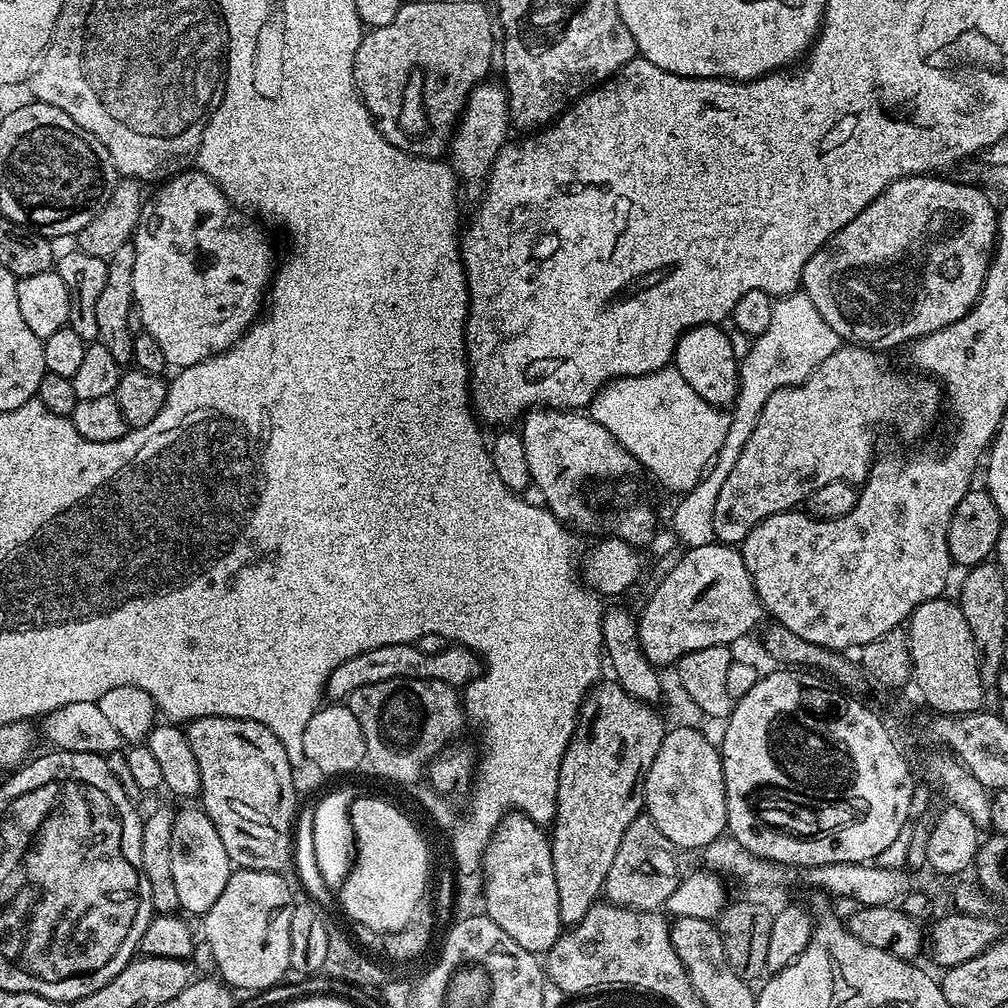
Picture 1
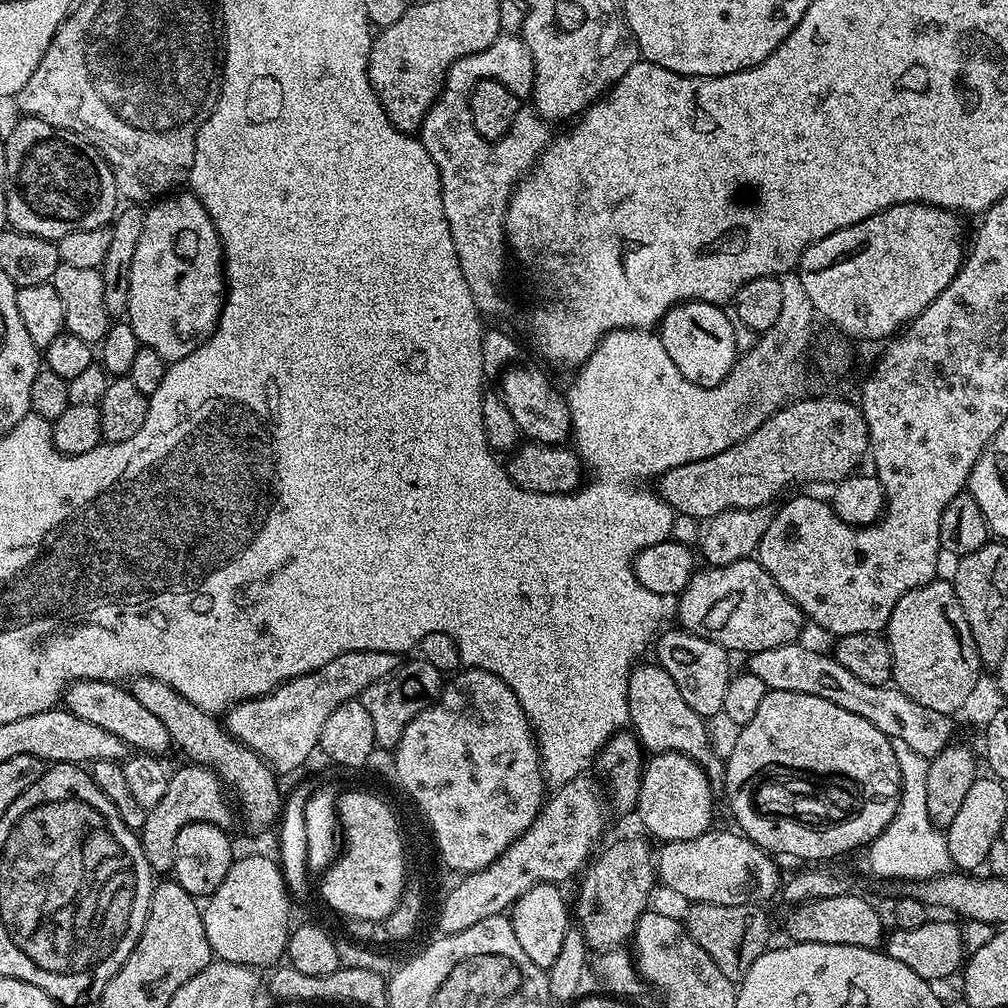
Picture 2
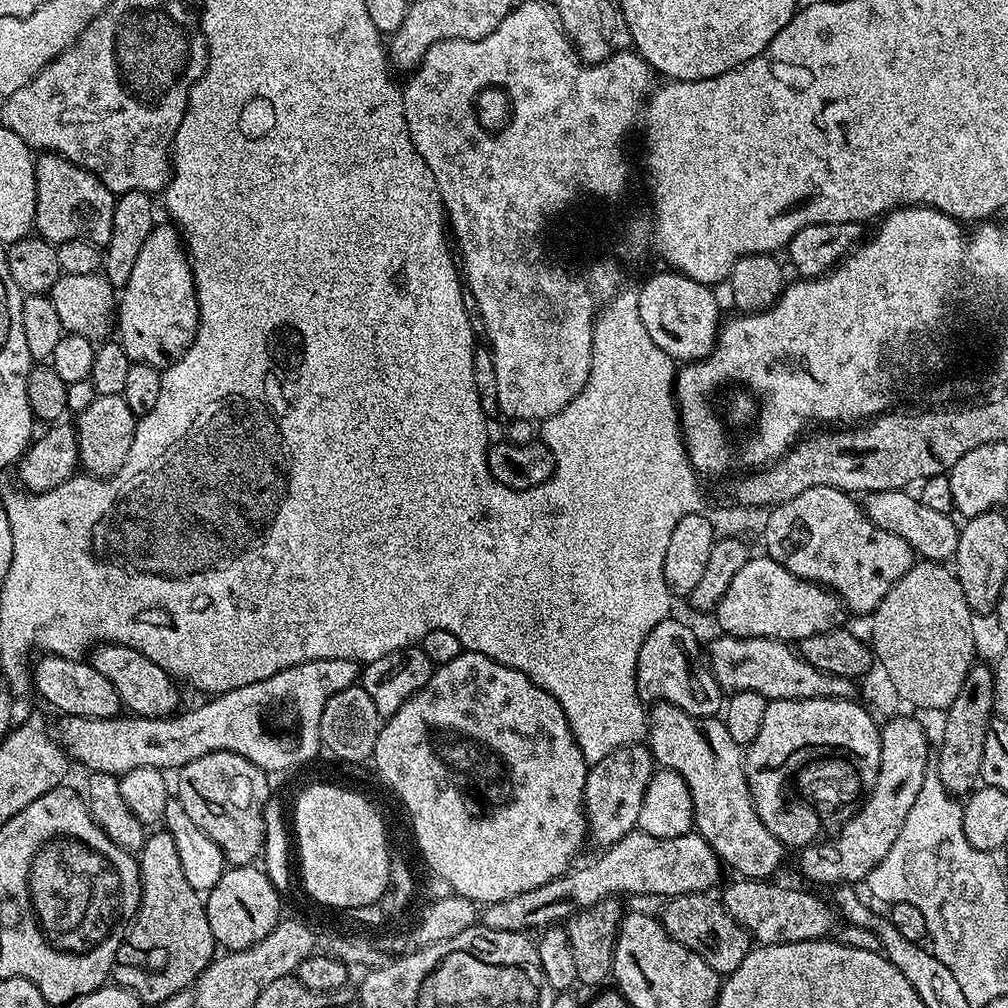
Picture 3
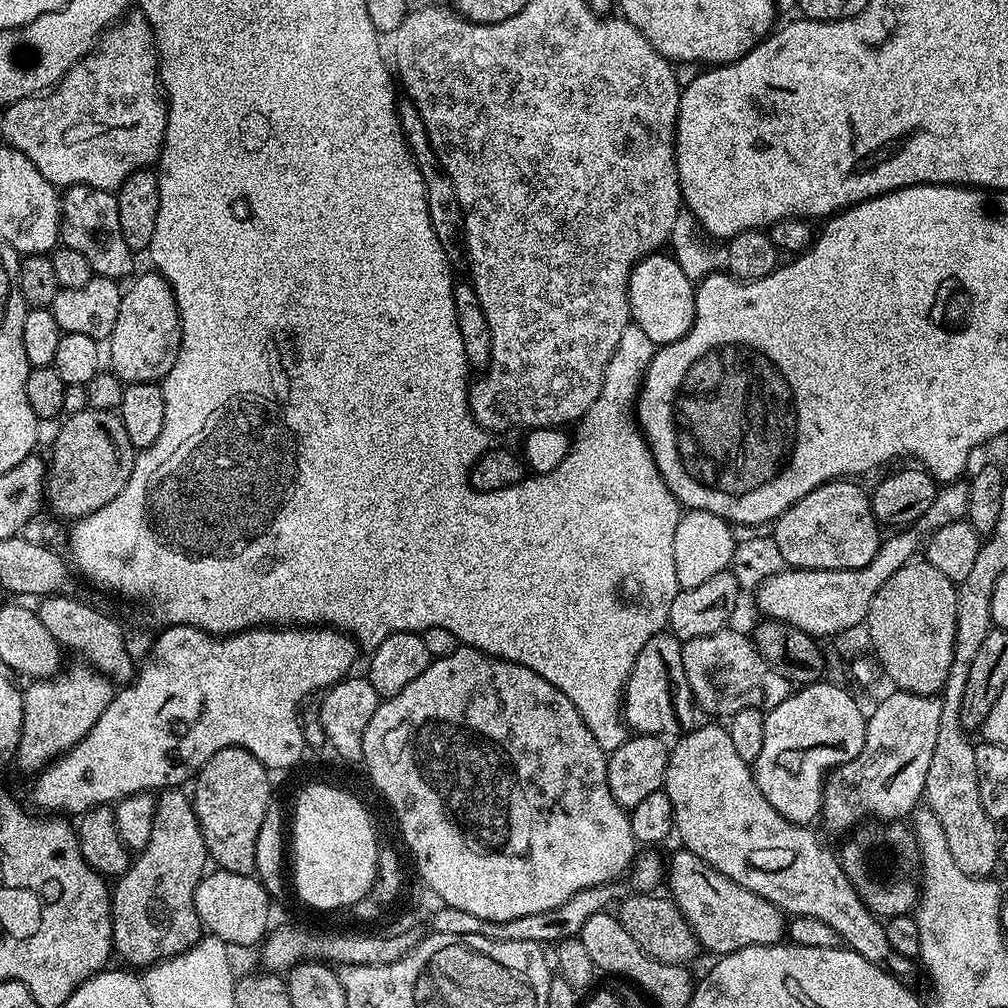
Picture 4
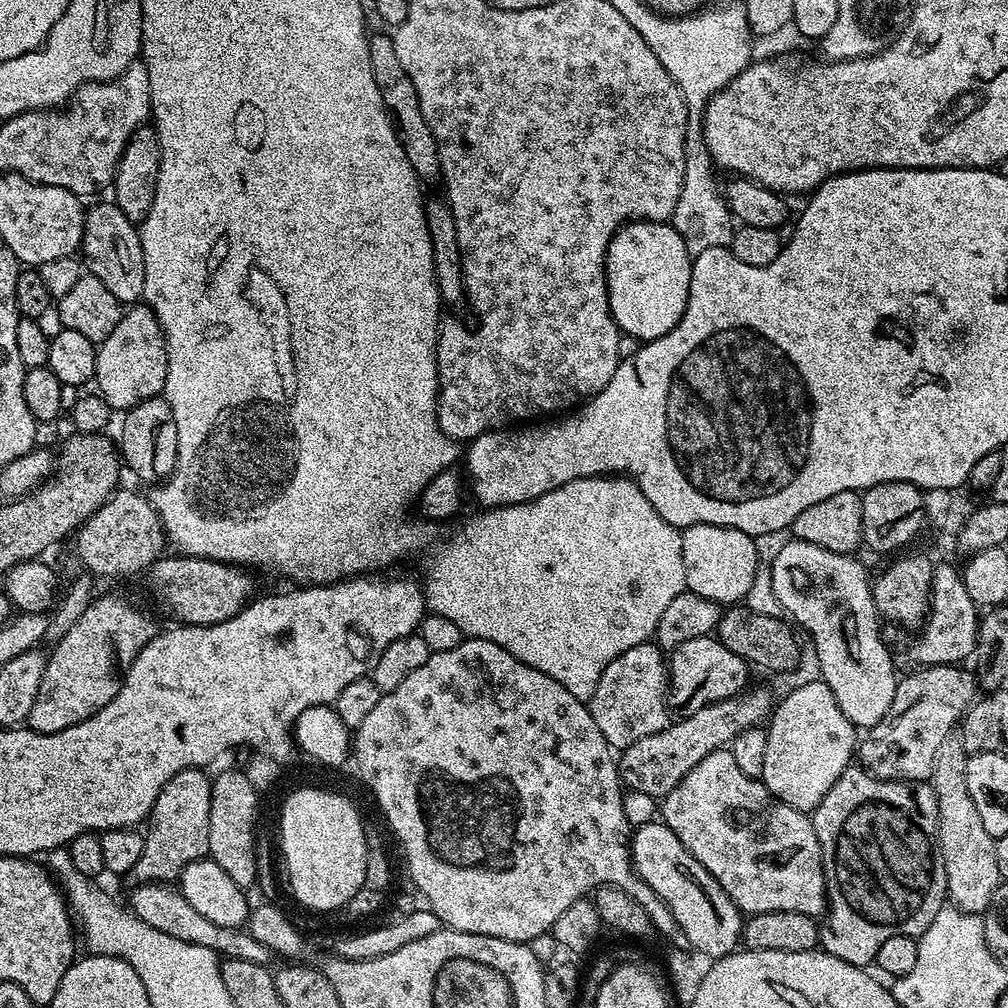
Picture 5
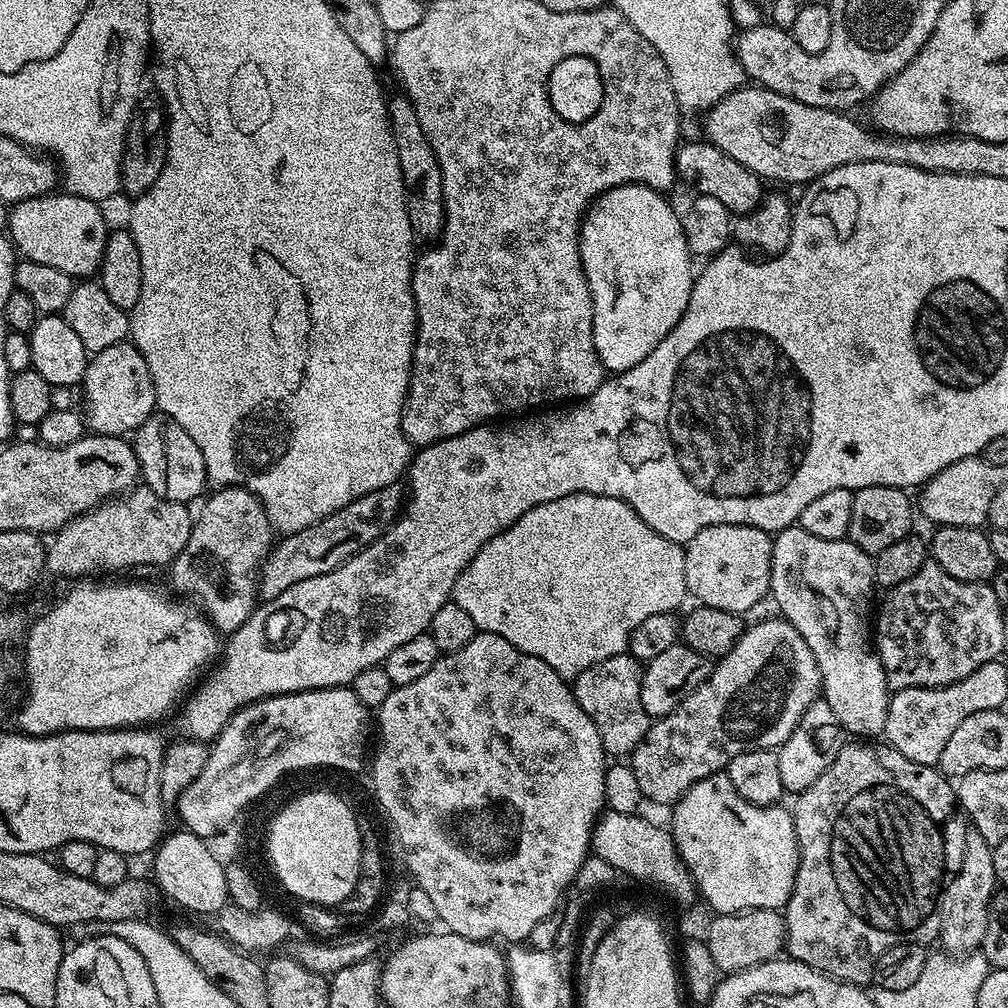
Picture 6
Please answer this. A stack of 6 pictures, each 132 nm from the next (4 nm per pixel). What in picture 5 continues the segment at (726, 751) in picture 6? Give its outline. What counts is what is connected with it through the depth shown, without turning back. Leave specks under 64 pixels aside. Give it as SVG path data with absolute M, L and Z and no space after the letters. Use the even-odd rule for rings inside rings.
M754 688L739 692L722 702L702 706L702 710L677 719L677 724L676 721L669 723L666 730L650 734L650 738L638 738L634 746L623 749L618 756L623 787L662 798L670 794L670 790L674 790L674 786L678 786L678 782L682 782L682 778L686 778L686 774L694 770L694 766L698 766L706 754L719 748L728 748L732 739L742 734L742 730L763 725L773 711L774 699L766 689Z

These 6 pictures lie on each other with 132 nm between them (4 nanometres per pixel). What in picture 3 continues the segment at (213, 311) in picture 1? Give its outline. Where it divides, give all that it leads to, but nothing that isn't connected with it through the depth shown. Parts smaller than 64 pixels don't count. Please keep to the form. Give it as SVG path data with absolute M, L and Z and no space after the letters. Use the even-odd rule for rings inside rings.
M157 223L150 238L146 238L142 245L142 250L138 250L134 270L130 270L130 282L126 282L118 296L118 343L124 347L133 364L149 364L163 370L178 362L182 354L186 354L196 337L199 321L200 307L196 297L196 283L192 277L192 265L182 243L181 233L171 223Z

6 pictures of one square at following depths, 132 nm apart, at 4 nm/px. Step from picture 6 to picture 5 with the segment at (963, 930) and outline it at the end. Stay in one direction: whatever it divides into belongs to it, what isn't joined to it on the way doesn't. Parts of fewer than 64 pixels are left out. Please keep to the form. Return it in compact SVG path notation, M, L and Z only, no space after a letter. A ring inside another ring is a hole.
M956 734L948 736L946 742L938 746L938 754L934 754L930 783L934 798L938 798L935 841L946 870L947 899L961 912L983 914L987 912L988 904L1002 881L994 855L996 837L986 834L986 826L982 826L982 817L974 807L974 798L970 798L970 790L966 790L968 758L964 743Z

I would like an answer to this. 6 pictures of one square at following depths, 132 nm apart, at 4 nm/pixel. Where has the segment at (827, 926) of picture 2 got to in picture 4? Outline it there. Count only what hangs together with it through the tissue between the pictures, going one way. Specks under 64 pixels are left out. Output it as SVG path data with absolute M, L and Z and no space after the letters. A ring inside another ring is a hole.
M679 850L666 864L666 888L670 898L682 910L690 930L705 953L716 952L717 957L729 956L750 946L778 944L786 936L786 916L778 906L766 902L758 894L738 886L726 874L714 870L702 858L687 850Z

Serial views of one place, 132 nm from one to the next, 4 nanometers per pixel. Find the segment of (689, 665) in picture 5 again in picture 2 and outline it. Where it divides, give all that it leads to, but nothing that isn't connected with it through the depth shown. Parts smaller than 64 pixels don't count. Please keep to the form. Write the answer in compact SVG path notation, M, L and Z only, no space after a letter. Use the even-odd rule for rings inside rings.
M804 642L783 644L774 646L774 650L762 650L753 652L747 657L747 671L758 674L762 682L766 682L769 690L777 692L797 692L798 694L814 694L818 698L826 698L826 702L834 702L834 706L842 706L842 710L850 710L850 714L858 714L858 718L866 718L882 734L886 734L889 740L902 738L918 754L929 758L947 747L952 736L953 717L947 712L930 710L930 706L921 706L914 702L902 690L895 686L883 684L882 686L870 686L870 682L862 682L862 678L854 678L842 662L836 660L835 655L824 652L815 652L807 648Z

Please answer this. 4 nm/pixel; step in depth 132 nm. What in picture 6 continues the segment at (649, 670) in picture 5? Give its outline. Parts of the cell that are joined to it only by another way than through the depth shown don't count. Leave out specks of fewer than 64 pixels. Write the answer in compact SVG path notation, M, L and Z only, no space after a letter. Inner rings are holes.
M621 654L611 656L578 674L571 681L572 693L576 695L578 706L590 714L590 722L598 726L605 753L612 758L624 758L638 747L648 733L650 717L642 706L641 661L633 656Z

